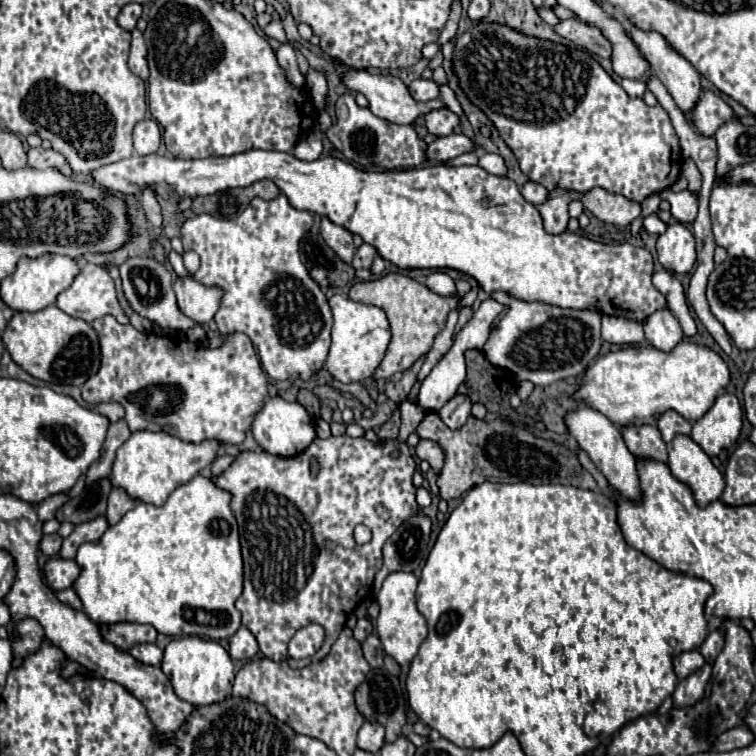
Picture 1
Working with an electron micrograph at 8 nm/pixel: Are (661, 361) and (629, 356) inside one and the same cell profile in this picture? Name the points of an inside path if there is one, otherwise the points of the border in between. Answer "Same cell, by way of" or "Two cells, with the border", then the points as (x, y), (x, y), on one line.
Same cell, by way of (645, 359)

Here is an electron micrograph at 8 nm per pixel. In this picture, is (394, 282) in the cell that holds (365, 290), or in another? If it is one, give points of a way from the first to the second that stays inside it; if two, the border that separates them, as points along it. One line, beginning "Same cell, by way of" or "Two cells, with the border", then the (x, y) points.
Same cell, by way of (381, 292)

